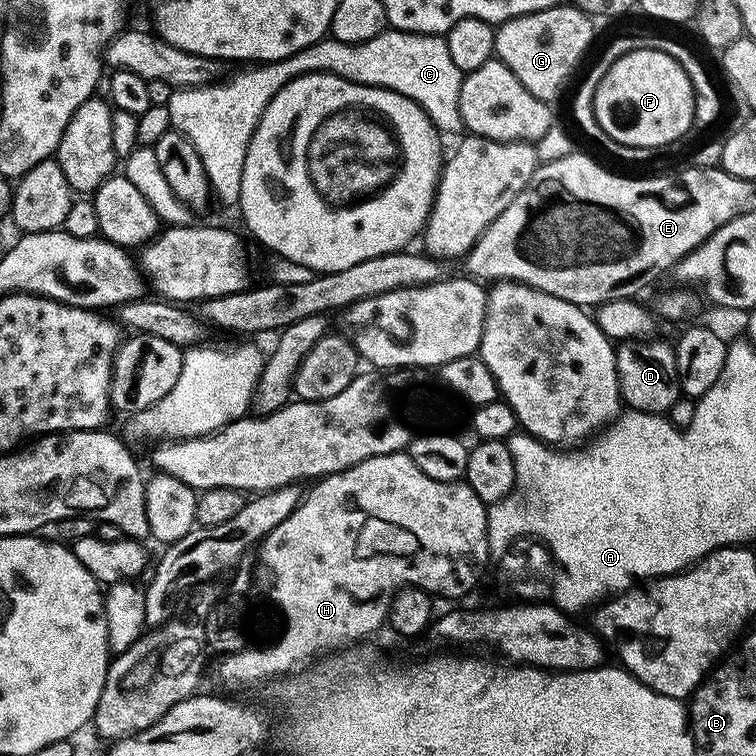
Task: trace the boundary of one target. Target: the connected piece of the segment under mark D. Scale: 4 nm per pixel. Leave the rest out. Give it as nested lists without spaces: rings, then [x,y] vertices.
[[[657,338],[629,339],[616,348],[616,369],[623,403],[634,412],[666,414],[680,400],[680,379],[676,369],[676,350]]]

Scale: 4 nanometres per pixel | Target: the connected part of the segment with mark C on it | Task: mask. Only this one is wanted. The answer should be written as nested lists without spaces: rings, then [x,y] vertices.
[[[385,30],[361,44],[338,42],[325,38],[318,45],[319,67],[346,78],[355,84],[371,88],[389,88],[413,100],[432,120],[437,132],[459,137],[465,131],[458,98],[465,73],[454,66],[450,46],[444,36],[423,36],[413,32]]]

